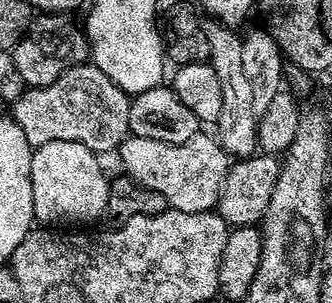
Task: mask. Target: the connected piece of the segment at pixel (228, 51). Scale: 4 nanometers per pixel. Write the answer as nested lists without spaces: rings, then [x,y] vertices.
[[[214,19],[208,20],[203,26],[205,39],[209,39],[209,63],[221,81],[221,115],[217,122],[217,140],[228,158],[242,159],[256,152],[255,127],[257,116],[253,109],[253,95],[250,91],[248,78],[241,64],[242,38],[230,26],[222,25]]]

